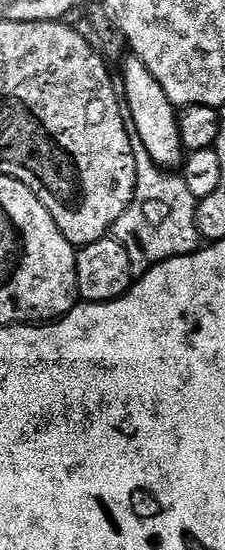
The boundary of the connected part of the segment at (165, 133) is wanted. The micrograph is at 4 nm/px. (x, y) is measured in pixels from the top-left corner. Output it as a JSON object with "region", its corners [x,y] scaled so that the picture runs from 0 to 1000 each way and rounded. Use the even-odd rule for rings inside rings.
{"region":[[[587,100],[560,102],[556,118],[556,162],[547,155],[547,191],[582,202],[582,216],[600,216],[600,233],[618,236],[618,253],[636,253],[636,267],[653,267],[653,282],[720,309],[769,311],[809,298],[813,273],[796,253],[796,224],[787,222],[791,200],[742,180],[742,165],[707,158],[689,136],[653,129],[653,115]]]}

